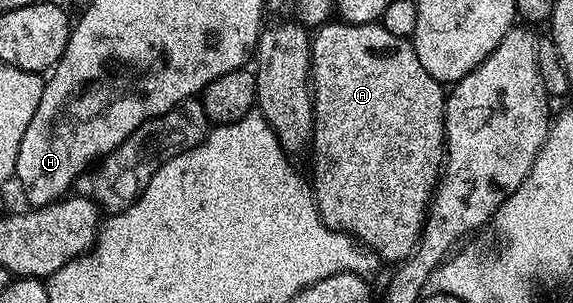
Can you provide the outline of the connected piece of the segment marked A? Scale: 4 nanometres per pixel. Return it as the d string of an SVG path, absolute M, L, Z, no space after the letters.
M331 21L323 23L313 32L310 44L310 78L312 80L314 105L314 130L310 138L308 153L310 163L314 166L312 190L314 203L323 221L333 231L344 231L354 236L363 247L378 254L378 258L387 264L398 265L402 260L409 258L421 239L422 227L425 225L427 211L442 174L444 162L444 148L446 146L446 97L447 92L443 84L438 83L420 65L420 57L416 57L416 49L410 39L401 39L388 33L381 22L376 23L343 23Z

